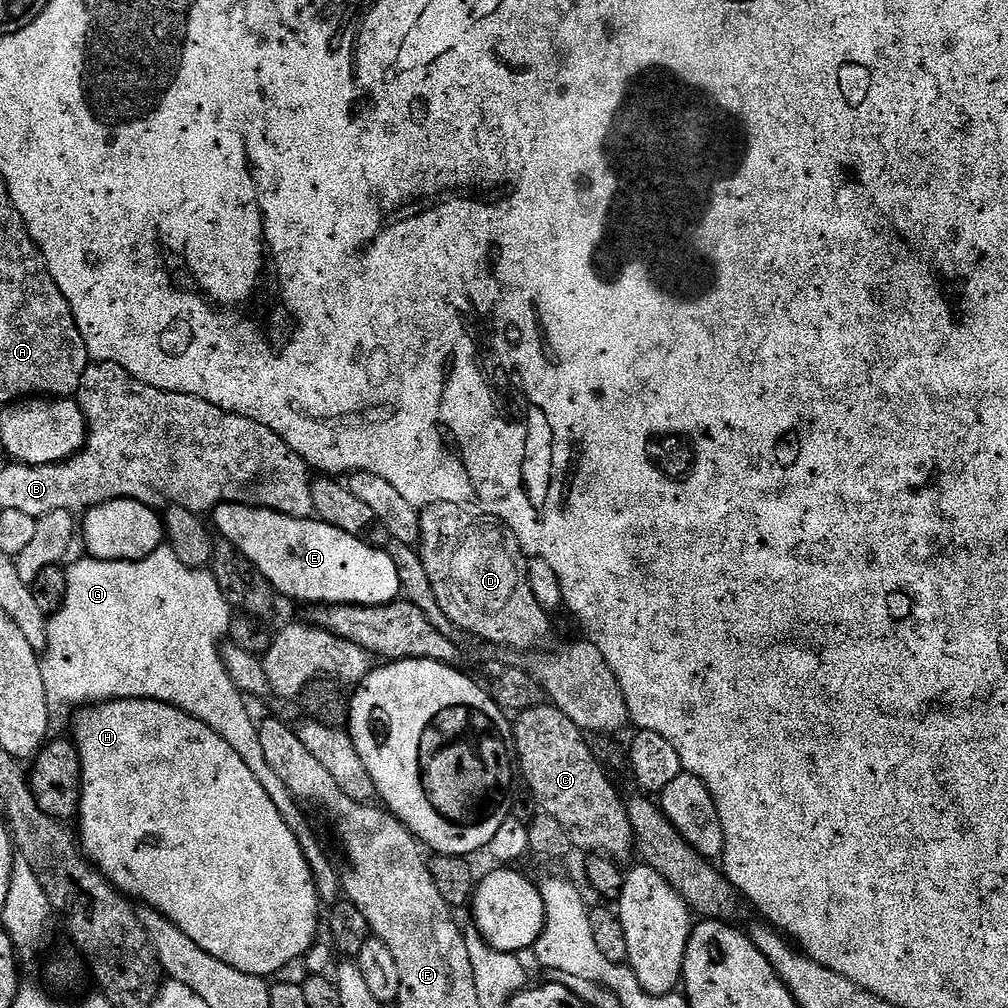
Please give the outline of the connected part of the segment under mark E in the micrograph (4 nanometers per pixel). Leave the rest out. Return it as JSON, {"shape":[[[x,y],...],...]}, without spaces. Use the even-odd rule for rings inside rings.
{"shape":[[[220,504],[211,513],[211,523],[216,523],[215,531],[221,532],[224,535],[223,539],[231,544],[236,549],[237,553],[255,571],[259,572],[281,597],[289,596],[292,600],[301,600],[304,606],[314,604],[365,604],[366,606],[374,606],[375,604],[390,604],[393,603],[401,595],[400,592],[400,568],[392,561],[392,556],[388,552],[383,552],[380,548],[375,548],[372,544],[367,544],[364,538],[361,538],[357,533],[347,532],[346,530],[338,530],[338,526],[330,526],[326,521],[319,518],[305,518],[302,516],[287,516],[281,512],[275,512],[269,508],[255,508],[249,504]]]}

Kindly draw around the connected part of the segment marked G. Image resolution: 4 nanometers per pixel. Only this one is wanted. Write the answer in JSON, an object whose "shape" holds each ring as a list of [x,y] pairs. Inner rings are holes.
{"shape":[[[153,547],[140,560],[131,558],[92,558],[96,560],[80,560],[72,569],[70,567],[67,569],[68,589],[64,595],[64,601],[60,604],[58,611],[51,613],[50,619],[46,624],[48,634],[46,655],[48,655],[48,660],[46,656],[42,667],[49,705],[53,709],[72,707],[72,709],[75,709],[77,706],[95,706],[110,700],[157,700],[158,702],[166,702],[167,704],[173,704],[175,708],[181,708],[186,714],[206,722],[206,726],[210,726],[216,732],[219,732],[222,739],[230,742],[230,746],[234,746],[234,750],[238,750],[242,762],[253,766],[259,766],[259,764],[261,766],[267,765],[268,754],[262,750],[260,729],[257,721],[252,721],[252,716],[248,713],[247,706],[244,705],[246,697],[243,692],[238,690],[238,686],[234,686],[234,682],[224,665],[222,641],[225,639],[226,633],[229,631],[234,619],[234,609],[229,604],[228,597],[225,596],[223,590],[218,586],[216,577],[211,571],[186,566],[174,554],[172,547],[163,547],[156,549]]]}

